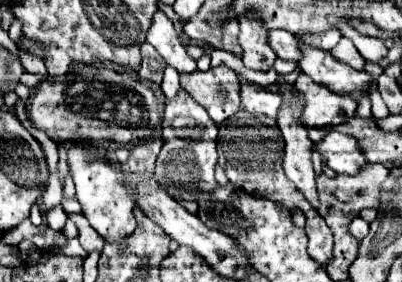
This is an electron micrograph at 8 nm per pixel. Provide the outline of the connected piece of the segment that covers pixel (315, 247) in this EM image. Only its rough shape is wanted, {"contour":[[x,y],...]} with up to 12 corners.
{"contour":[[309,218],[309,256],[321,266],[333,258],[333,234],[323,218]]}

